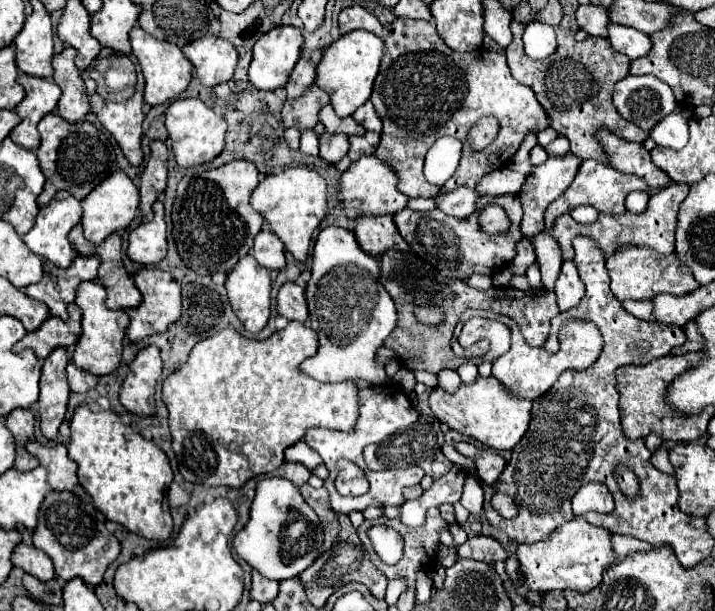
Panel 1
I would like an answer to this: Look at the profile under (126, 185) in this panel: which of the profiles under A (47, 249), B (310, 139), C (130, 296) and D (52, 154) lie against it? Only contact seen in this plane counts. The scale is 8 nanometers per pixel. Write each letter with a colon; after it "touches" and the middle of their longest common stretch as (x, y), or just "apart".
A: touches (82, 212)
B: apart
C: touches (90, 240)
D: touches (98, 185)

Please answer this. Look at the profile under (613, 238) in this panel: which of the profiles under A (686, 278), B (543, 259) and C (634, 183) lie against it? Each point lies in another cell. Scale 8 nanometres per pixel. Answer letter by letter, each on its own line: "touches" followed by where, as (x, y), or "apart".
A: touches (641, 245)
B: touches (558, 242)
C: touches (612, 213)

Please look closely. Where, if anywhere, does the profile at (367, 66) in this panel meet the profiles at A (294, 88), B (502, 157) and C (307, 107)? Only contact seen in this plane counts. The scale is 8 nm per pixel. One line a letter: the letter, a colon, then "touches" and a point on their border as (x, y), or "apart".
A: touches (316, 73)
B: touches (379, 67)
C: touches (324, 90)

